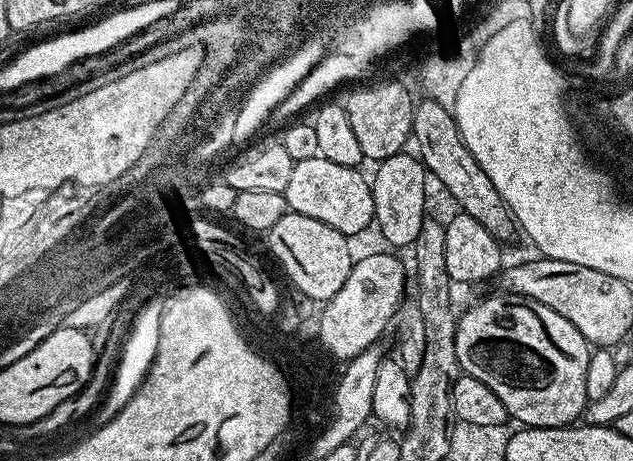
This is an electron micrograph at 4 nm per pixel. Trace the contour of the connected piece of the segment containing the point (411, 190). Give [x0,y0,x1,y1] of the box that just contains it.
[371,152,427,248]

